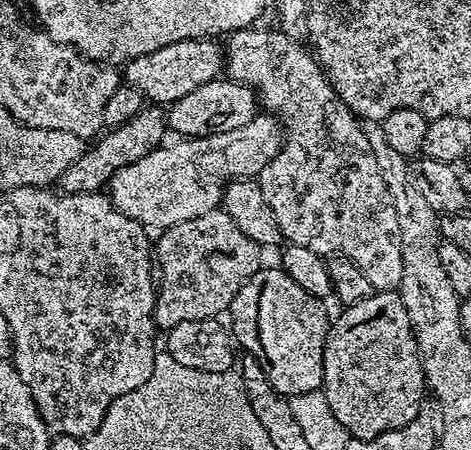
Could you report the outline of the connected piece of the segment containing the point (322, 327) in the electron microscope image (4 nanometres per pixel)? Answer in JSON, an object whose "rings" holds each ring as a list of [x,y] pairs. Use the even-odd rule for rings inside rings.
{"rings":[[[281,268],[259,269],[231,303],[229,314],[235,317],[236,326],[234,341],[243,342],[255,334],[259,342],[249,343],[246,353],[261,364],[269,384],[278,394],[294,396],[322,387],[323,345],[329,329],[329,317],[323,306],[326,305],[320,299],[305,292],[305,288]],[[254,322],[255,330],[251,327]]]}

